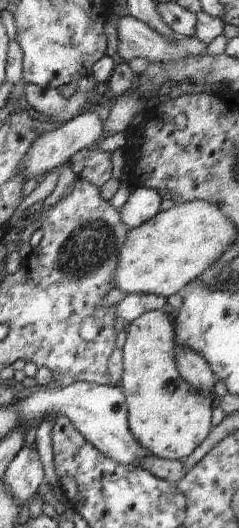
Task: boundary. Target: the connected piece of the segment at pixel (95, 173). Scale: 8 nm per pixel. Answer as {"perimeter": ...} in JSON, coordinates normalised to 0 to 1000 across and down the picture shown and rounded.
{"perimeter":[[[356,280],[326,286],[289,305],[293,316],[331,337],[377,343],[418,356],[473,335],[464,290],[423,280]]]}

